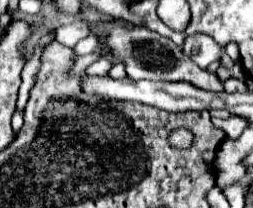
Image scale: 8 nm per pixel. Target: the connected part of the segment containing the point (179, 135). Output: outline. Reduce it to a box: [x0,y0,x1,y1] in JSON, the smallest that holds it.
[168,128,194,150]

